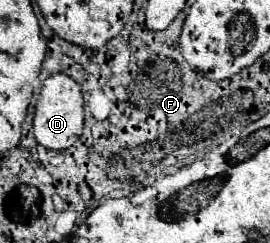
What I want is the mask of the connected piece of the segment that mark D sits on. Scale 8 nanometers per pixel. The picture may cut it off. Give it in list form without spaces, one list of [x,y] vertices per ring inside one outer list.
[[[52,73],[44,81],[42,91],[36,99],[32,123],[34,123],[34,137],[42,147],[50,151],[62,151],[72,147],[80,139],[84,125],[84,99],[80,85],[64,73]]]

